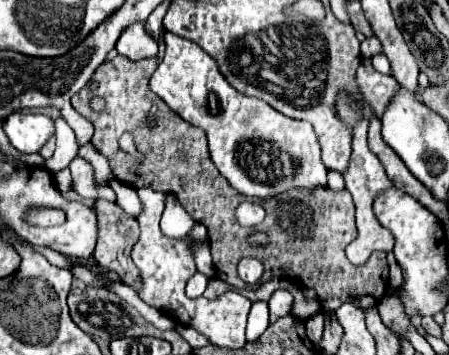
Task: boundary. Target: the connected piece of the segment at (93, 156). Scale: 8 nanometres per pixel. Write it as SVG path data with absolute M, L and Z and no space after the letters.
M91 143L79 149L79 157L83 157L85 161L91 163L91 167L93 167L93 177L95 177L95 185L97 185L97 187L107 187L109 181L115 179L111 167L109 167L109 163L107 163L107 159L105 159L99 151L95 151Z

